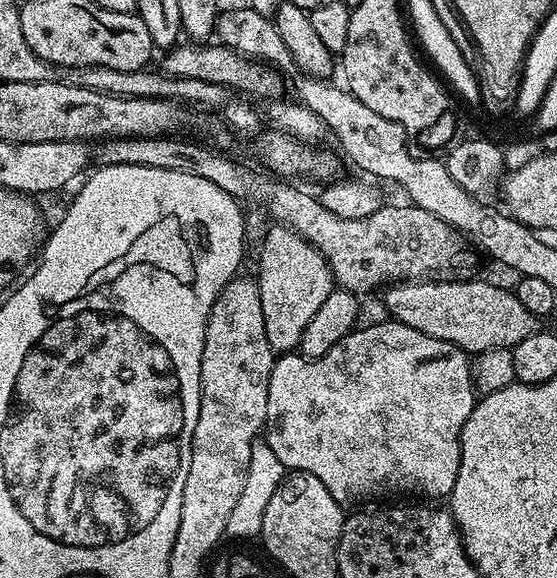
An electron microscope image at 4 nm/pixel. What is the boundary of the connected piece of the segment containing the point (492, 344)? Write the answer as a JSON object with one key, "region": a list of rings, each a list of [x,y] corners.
{"region":[[[465,280],[462,282],[398,282],[389,285],[383,291],[384,302],[393,319],[410,328],[418,328],[418,332],[426,332],[426,336],[434,336],[438,340],[446,340],[450,344],[472,356],[479,356],[485,350],[497,348],[515,348],[526,336],[535,334],[538,320],[530,312],[526,312],[524,305],[511,289],[503,290],[492,282],[476,282]]]}

